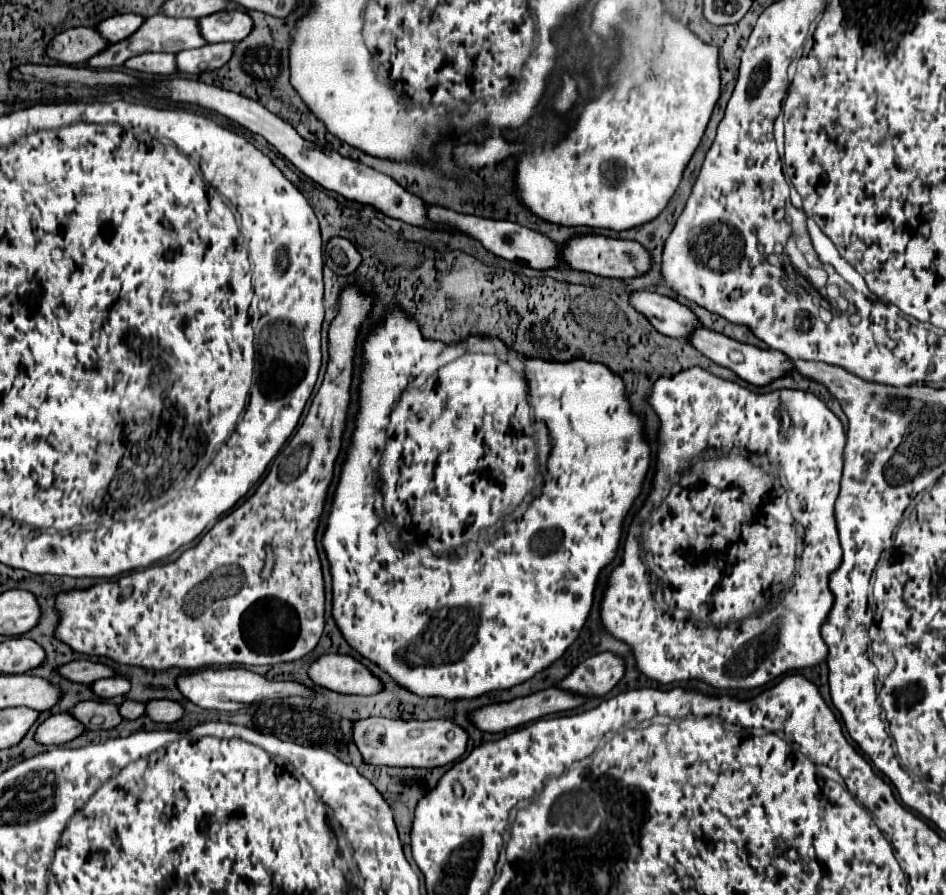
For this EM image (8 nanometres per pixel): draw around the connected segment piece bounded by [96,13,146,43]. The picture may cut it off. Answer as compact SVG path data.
M114 15L114 19L106 19L102 21L96 29L110 41L110 43L118 43L128 39L130 35L134 35L134 31L138 31L138 27L142 27L146 19L142 15Z

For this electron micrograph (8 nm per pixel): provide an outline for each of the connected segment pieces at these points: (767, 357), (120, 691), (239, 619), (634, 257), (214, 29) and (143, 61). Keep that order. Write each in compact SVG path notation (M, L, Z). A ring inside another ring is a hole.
M706 327L694 331L694 335L690 339L690 345L694 345L702 355L712 359L714 363L732 369L740 379L744 379L744 381L748 381L756 387L766 387L772 381L776 381L780 377L786 377L794 369L794 361L780 351L758 349L754 345L744 345L744 343L738 343L738 341L734 341L734 339L722 335L722 333L716 333L712 329L706 329Z
M114 677L114 679L102 679L102 681L96 681L92 685L94 693L102 699L112 699L112 697L120 697L120 695L126 695L130 691L130 681L124 679L124 677Z
M348 287L344 289L342 297L340 297L340 309L336 319L330 325L330 333L328 333L328 345L330 345L330 363L322 381L322 387L318 391L318 395L314 397L312 405L328 405L328 435L294 435L284 449L278 453L278 457L274 459L274 463L270 465L268 475L264 477L264 481L258 485L258 489L254 491L254 495L250 499L246 499L240 507L236 507L234 511L230 511L228 515L224 515L202 539L194 549L188 549L180 555L178 561L174 563L166 563L166 565L152 565L146 567L142 571L134 571L132 575L126 575L114 583L98 583L86 591L70 591L70 593L60 593L56 597L56 609L60 611L60 625L56 629L56 637L64 643L68 643L74 651L78 653L86 653L86 655L96 655L96 657L108 657L114 659L122 665L138 665L138 667L146 667L146 669L170 669L170 667L182 667L182 669L202 669L202 667L214 667L214 665L276 665L276 663L286 663L286 661L296 661L300 657L304 657L306 653L310 653L324 629L324 579L322 579L322 567L320 567L320 559L318 559L318 551L316 551L316 527L322 515L322 507L324 507L324 499L332 481L332 471L334 471L334 461L338 457L340 451L340 441L342 441L342 431L344 431L344 423L346 423L346 409L348 409L348 401L350 401L350 381L352 381L352 357L354 357L354 347L358 341L358 331L362 321L366 319L366 315L370 313L372 307L372 297L370 295L362 295L358 287ZM266 547L272 549L272 569L270 575L264 573L264 561L266 561Z
M604 235L574 237L566 245L562 245L562 259L572 269L588 271L588 273L596 273L596 275L612 277L612 279L634 279L634 277L640 277L652 269L652 255L638 241L610 239Z
M242 9L238 11L218 11L214 15L200 19L202 37L208 43L222 43L222 41L242 41L254 29L254 21Z
M142 53L138 57L132 57L124 63L128 69L138 73L150 73L150 75L176 75L176 55L174 53Z

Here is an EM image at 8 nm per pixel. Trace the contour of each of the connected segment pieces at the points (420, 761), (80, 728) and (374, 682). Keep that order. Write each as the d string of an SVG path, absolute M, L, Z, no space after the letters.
M370 717L354 723L354 741L366 763L388 767L440 767L460 759L466 751L468 733L448 721L402 721Z
M70 713L50 715L36 731L36 741L42 745L64 745L76 737L80 737L86 727L72 717Z
M322 655L308 667L314 687L340 695L374 695L382 689L380 681L350 655Z

